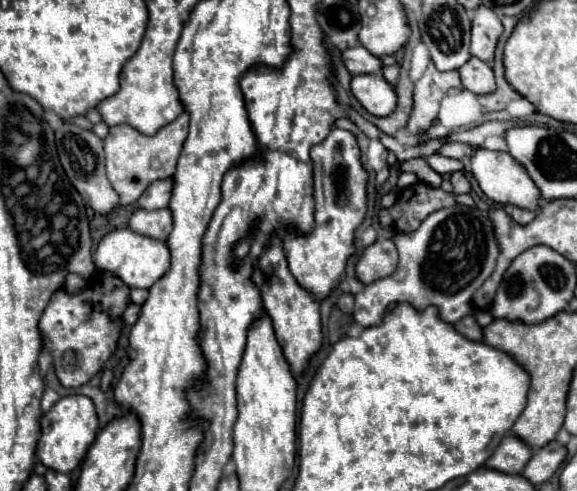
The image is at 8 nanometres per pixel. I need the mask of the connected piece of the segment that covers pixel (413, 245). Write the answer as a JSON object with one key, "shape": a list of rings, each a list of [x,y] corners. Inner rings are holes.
{"shape":[[[466,205],[438,209],[428,215],[416,231],[394,231],[392,239],[400,253],[398,269],[390,277],[366,285],[364,293],[354,297],[354,321],[364,327],[374,327],[380,323],[388,311],[388,305],[402,301],[414,305],[416,309],[436,305],[444,321],[458,323],[472,311],[472,295],[492,275],[500,255],[500,245],[488,213]]]}

